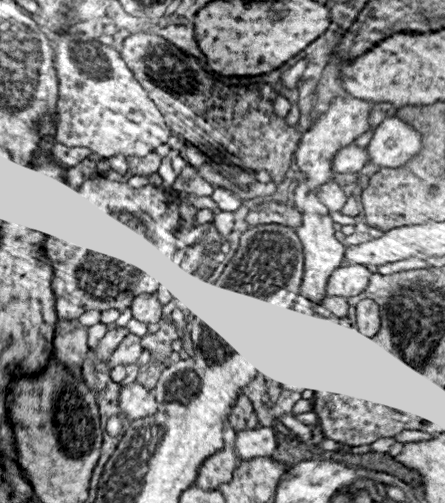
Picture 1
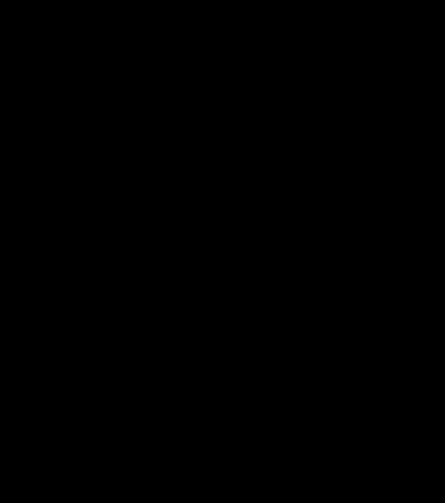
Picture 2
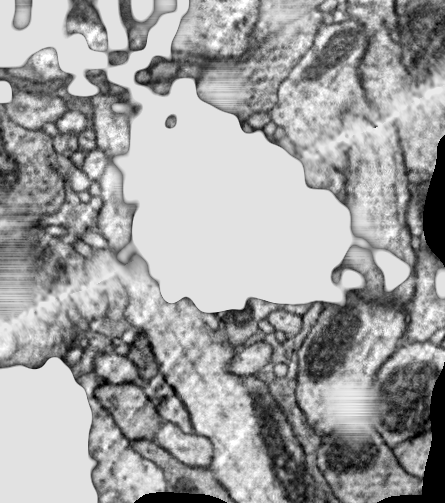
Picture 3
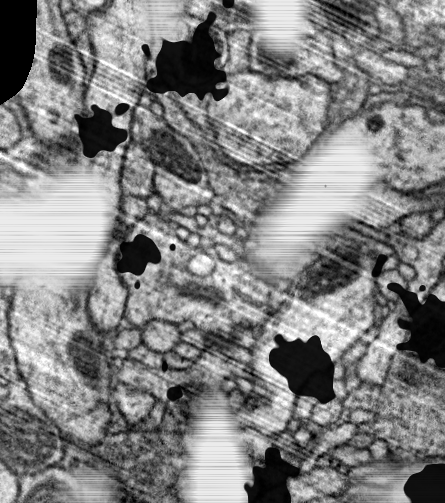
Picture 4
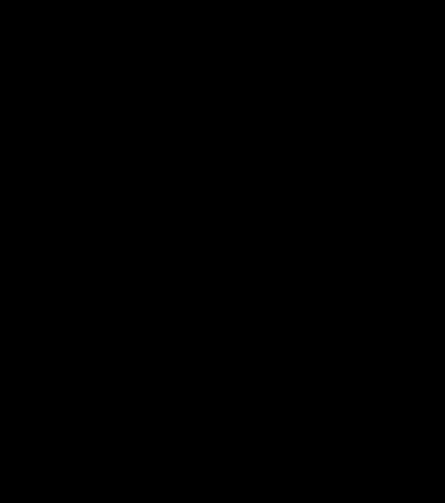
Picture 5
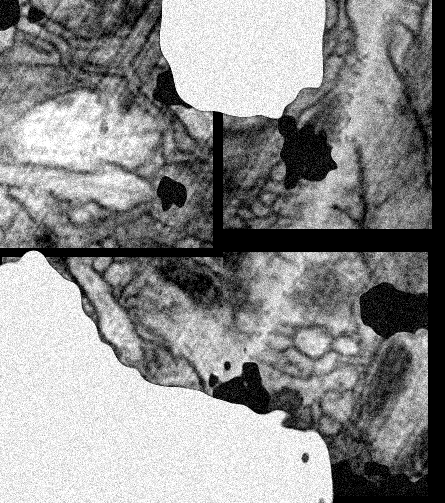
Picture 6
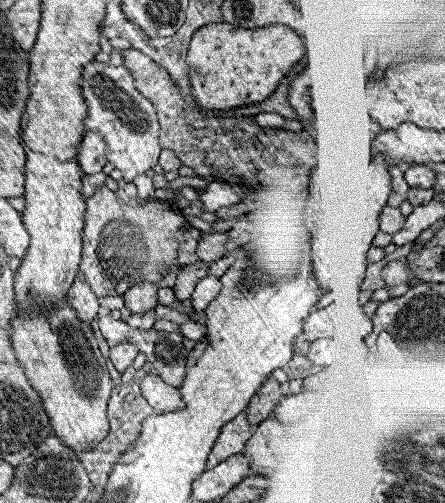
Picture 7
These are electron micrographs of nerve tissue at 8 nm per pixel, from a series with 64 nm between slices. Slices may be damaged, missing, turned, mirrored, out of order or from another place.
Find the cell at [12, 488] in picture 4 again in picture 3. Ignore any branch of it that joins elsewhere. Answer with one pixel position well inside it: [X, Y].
[421, 455]

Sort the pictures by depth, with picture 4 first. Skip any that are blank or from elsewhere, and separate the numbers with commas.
4, 6, 7, 3, 1

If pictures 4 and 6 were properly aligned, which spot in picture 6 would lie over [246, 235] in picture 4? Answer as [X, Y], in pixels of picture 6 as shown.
[248, 203]

